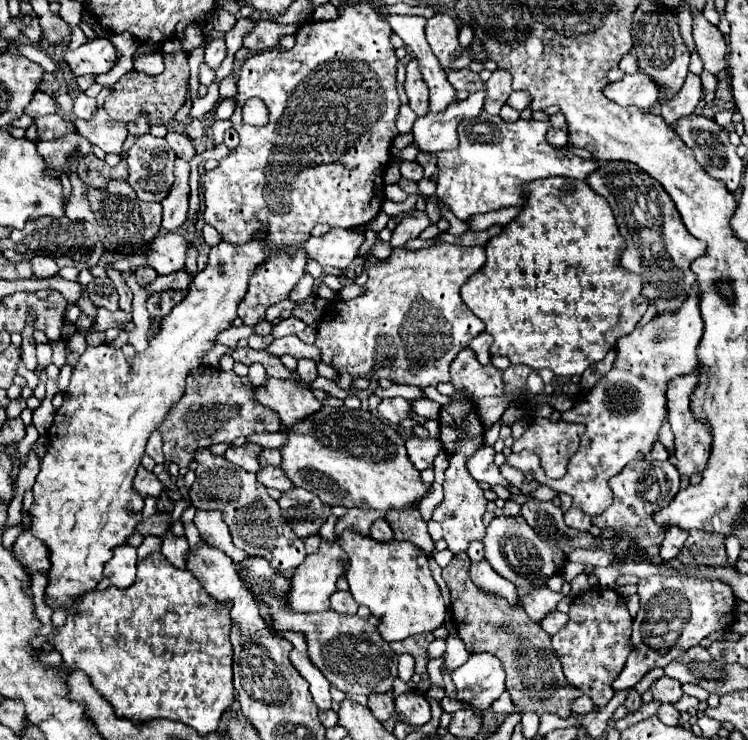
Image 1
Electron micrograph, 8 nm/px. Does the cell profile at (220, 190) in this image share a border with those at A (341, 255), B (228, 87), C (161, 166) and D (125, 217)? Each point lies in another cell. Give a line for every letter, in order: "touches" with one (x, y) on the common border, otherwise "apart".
A: touches (303, 245)
B: touches (236, 86)
C: apart
D: apart

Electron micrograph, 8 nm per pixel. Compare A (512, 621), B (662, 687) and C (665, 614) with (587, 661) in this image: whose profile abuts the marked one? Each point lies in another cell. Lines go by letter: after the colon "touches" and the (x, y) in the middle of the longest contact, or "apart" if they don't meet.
A: touches (562, 668)
B: apart
C: touches (627, 656)

